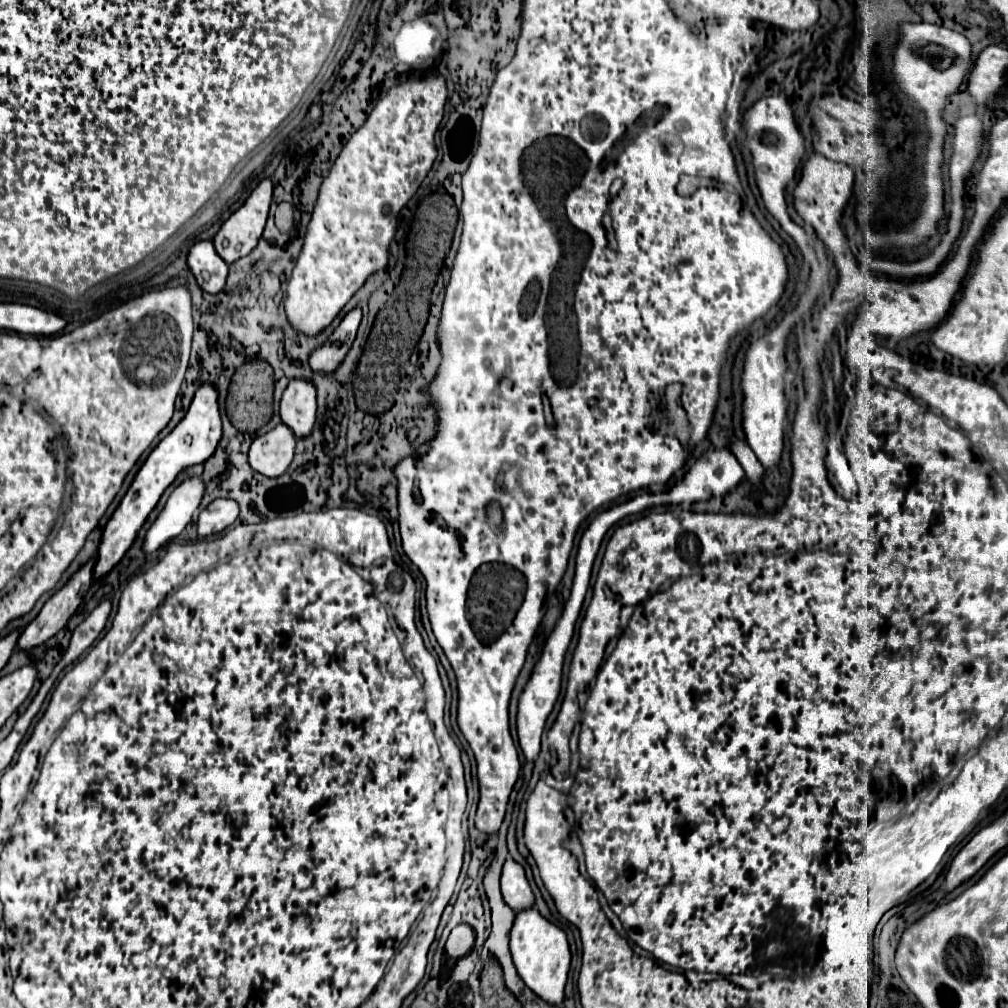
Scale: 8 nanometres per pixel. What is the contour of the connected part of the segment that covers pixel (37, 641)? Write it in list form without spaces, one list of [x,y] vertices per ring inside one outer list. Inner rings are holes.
[[[89,559],[85,567],[81,567],[77,573],[71,575],[71,579],[43,605],[41,613],[23,629],[17,647],[29,649],[41,645],[49,637],[53,637],[61,627],[67,625],[67,619],[77,611],[83,595],[91,587],[93,569],[95,559]]]

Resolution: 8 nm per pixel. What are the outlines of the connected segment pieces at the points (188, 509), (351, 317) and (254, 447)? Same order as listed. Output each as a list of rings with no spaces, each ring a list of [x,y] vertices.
[[[185,479],[175,491],[169,495],[163,511],[157,515],[153,525],[147,529],[143,539],[143,553],[153,553],[163,547],[167,541],[175,539],[185,525],[191,521],[193,511],[199,507],[203,497],[203,481],[201,479]]]
[[[355,307],[341,319],[339,327],[329,335],[329,339],[321,347],[313,349],[313,353],[309,355],[309,365],[313,371],[331,373],[339,367],[349,347],[353,345],[359,321],[361,321],[361,307]]]
[[[279,423],[275,429],[253,439],[249,449],[249,463],[265,477],[279,477],[291,465],[293,451],[295,435],[289,431],[289,427],[285,427],[285,423]]]

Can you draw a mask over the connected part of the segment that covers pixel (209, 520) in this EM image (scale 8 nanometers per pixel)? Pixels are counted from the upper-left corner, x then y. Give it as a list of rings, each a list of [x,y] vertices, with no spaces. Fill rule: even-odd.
[[[215,499],[199,515],[197,521],[199,537],[207,537],[227,529],[237,521],[237,517],[239,517],[239,507],[235,499]]]

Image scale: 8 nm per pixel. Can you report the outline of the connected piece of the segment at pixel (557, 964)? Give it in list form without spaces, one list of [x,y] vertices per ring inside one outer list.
[[[537,905],[527,907],[525,911],[515,913],[515,921],[509,935],[509,949],[513,963],[517,967],[519,977],[525,981],[525,985],[537,993],[541,999],[553,1005],[563,1003],[563,991],[567,983],[567,973],[571,965],[571,951],[567,943],[567,935],[557,925],[549,923],[537,909]]]

